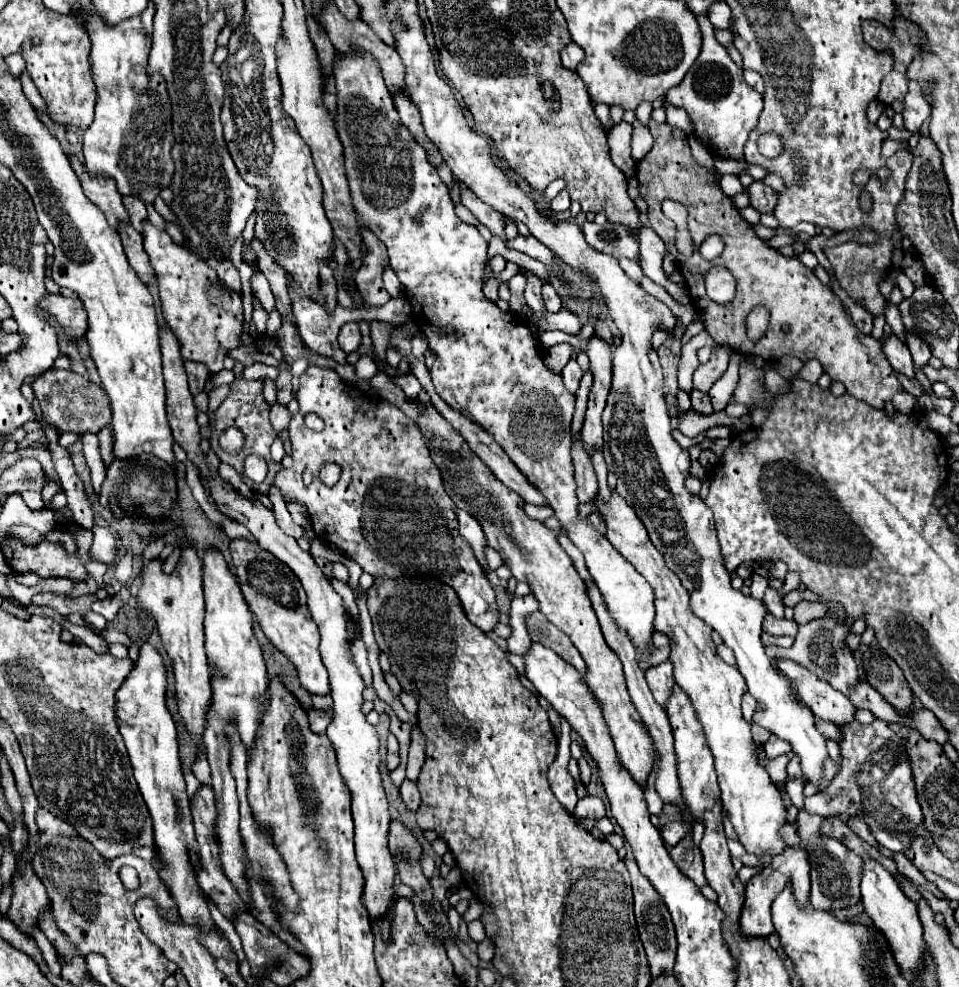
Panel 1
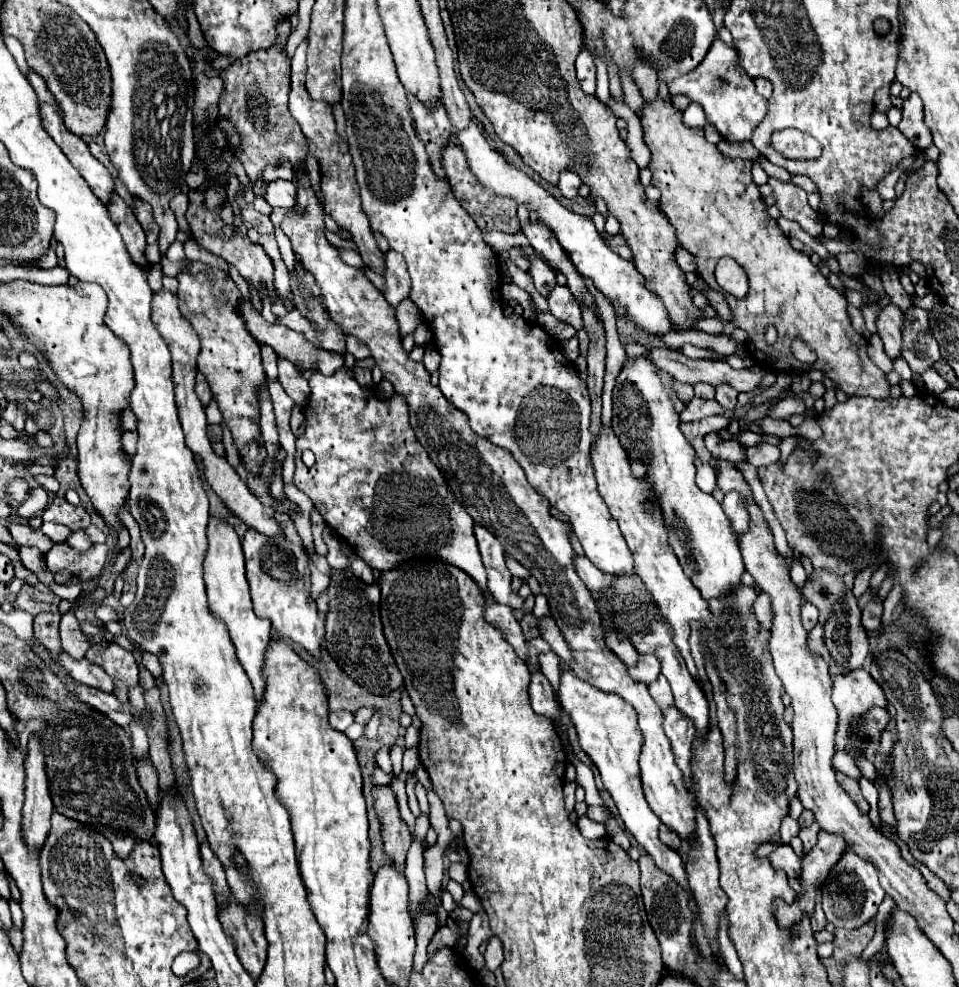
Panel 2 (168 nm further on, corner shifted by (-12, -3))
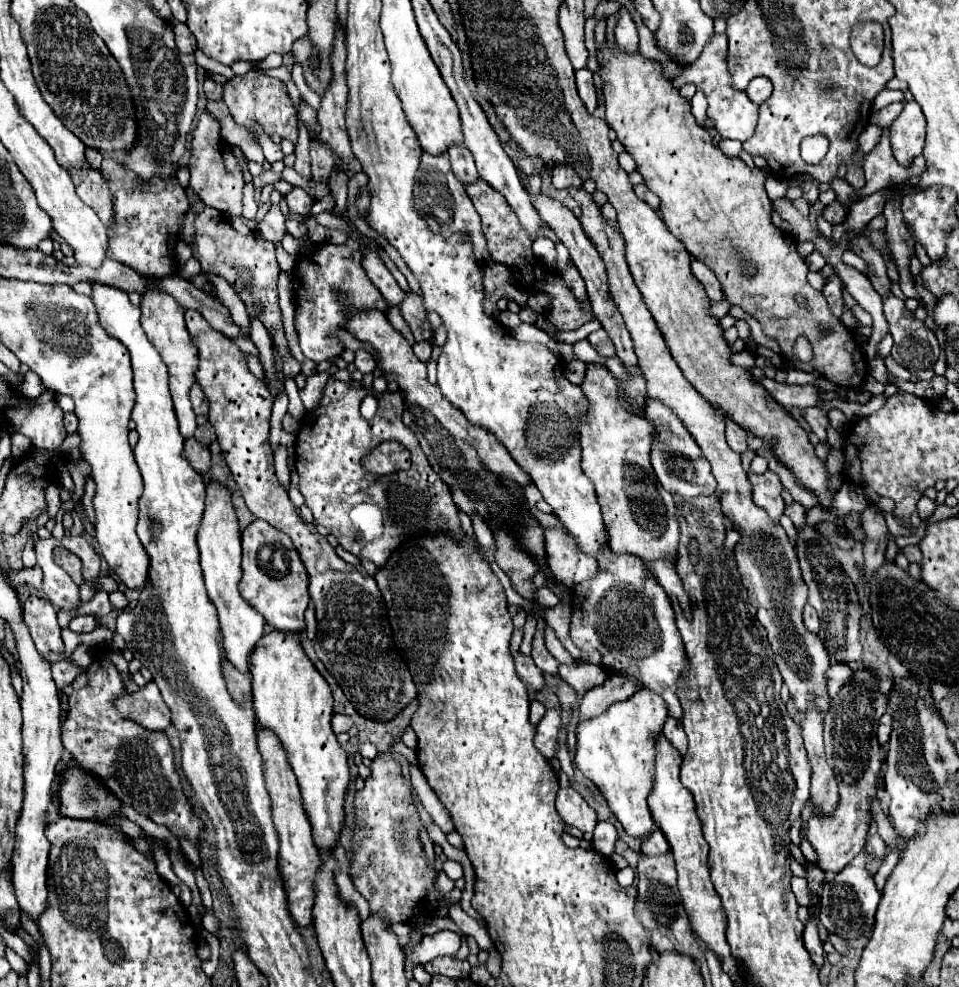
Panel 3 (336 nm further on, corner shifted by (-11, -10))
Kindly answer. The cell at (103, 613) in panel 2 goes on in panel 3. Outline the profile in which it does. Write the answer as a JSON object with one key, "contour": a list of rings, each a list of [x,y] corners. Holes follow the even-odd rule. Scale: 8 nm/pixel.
{"contour":[[[75,616],[71,622],[69,622],[69,630],[71,632],[77,632],[77,634],[85,634],[85,632],[93,632],[95,630],[95,616]]]}

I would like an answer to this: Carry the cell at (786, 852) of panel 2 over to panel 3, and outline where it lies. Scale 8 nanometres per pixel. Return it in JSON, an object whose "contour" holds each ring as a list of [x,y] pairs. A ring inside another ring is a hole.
{"contour":[[[793,876],[793,880],[791,880],[791,888],[793,888],[795,896],[797,896],[799,906],[819,908],[817,900],[811,900],[811,890],[809,890],[809,886],[807,886],[807,880],[803,880],[803,878],[795,878],[795,876]]]}

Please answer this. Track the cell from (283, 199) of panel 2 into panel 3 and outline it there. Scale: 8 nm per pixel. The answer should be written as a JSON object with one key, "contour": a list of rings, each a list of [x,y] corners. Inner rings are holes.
{"contour":[[[293,188],[289,194],[285,194],[285,202],[287,202],[289,210],[299,212],[299,214],[309,214],[311,206],[315,204],[315,200],[301,188]]]}

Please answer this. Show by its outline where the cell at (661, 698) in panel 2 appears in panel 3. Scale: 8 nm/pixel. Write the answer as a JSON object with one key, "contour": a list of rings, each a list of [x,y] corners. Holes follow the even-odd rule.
{"contour":[[[635,692],[629,700],[615,702],[603,714],[577,726],[575,764],[601,790],[609,808],[619,818],[625,832],[633,838],[645,838],[647,834],[651,834],[655,824],[647,804],[647,796],[653,790],[653,778],[655,778],[655,738],[663,730],[665,720],[667,720],[667,706],[663,700],[659,700],[659,696],[655,696],[653,692]]]}

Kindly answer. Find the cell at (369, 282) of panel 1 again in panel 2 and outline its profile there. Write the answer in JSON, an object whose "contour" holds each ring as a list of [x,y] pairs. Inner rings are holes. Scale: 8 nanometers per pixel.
{"contour":[[[396,251],[386,253],[386,269],[384,269],[384,279],[386,279],[386,289],[384,289],[384,299],[396,307],[402,299],[408,297],[410,293],[410,277],[406,271],[404,257]]]}

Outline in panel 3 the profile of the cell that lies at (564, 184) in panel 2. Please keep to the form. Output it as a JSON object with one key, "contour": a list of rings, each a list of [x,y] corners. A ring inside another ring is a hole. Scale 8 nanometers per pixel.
{"contour":[[[557,164],[557,166],[551,170],[551,176],[553,176],[553,186],[555,186],[555,188],[581,186],[579,174],[577,174],[571,166],[567,166],[567,164]]]}

